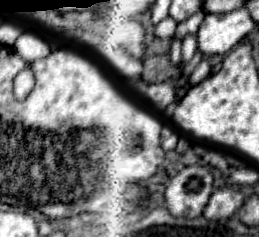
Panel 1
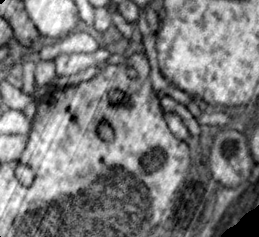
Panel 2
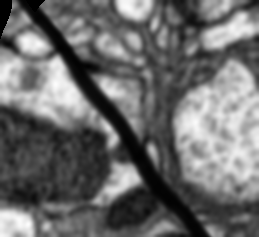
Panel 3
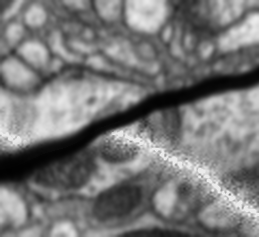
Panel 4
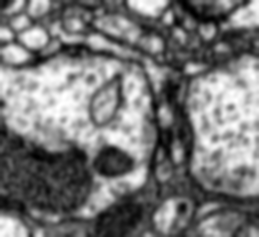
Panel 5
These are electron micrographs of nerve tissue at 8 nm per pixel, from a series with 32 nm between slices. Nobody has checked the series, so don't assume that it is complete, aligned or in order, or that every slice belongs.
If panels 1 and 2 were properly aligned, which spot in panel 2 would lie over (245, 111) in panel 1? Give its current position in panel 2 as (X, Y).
(213, 22)

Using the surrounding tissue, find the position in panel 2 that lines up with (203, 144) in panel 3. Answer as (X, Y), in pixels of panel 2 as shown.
(204, 69)

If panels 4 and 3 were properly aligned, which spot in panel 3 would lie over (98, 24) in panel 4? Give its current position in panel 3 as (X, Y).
(89, 12)

